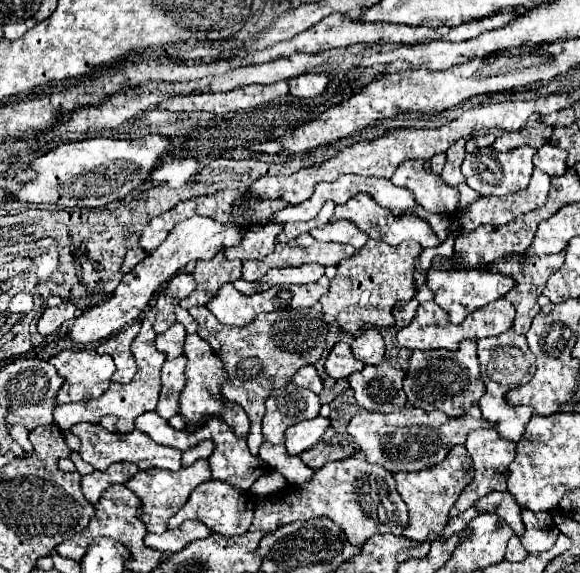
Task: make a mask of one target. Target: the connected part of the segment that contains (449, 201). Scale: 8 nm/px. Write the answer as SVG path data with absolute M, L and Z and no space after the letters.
M422 159L414 163L402 163L402 167L398 167L392 175L392 183L410 189L418 203L422 203L422 207L432 213L450 215L456 211L460 201L458 189L446 185L440 175L430 171L428 161Z

